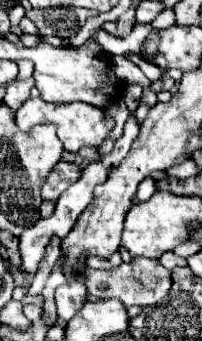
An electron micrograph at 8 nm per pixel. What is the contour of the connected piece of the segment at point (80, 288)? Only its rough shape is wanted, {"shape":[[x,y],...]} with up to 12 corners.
{"shape":[[63,283],[55,291],[57,315],[67,321],[87,301],[83,283]]}

